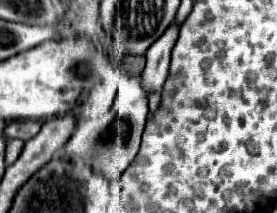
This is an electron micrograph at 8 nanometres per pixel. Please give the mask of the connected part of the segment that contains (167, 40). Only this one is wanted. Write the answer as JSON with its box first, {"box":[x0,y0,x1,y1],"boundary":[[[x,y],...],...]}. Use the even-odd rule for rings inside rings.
{"box":[143,23,179,95],"boundary":[[[171,23],[167,27],[167,31],[147,49],[147,53],[145,53],[147,63],[143,69],[143,87],[145,87],[147,95],[153,91],[161,93],[163,81],[167,79],[167,73],[169,73],[171,49],[177,41],[177,35],[179,35],[179,25]]]}

